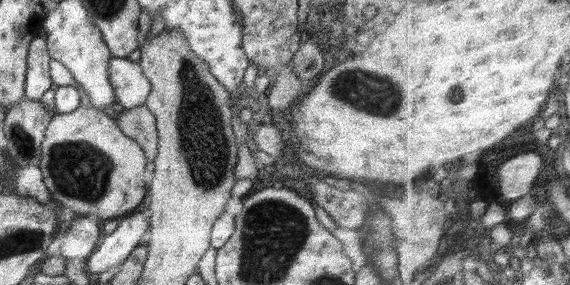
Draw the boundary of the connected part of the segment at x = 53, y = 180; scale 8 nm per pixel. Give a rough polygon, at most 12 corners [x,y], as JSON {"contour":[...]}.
{"contour":[[101,109],[55,113],[39,168],[57,203],[121,219],[144,151]]}

